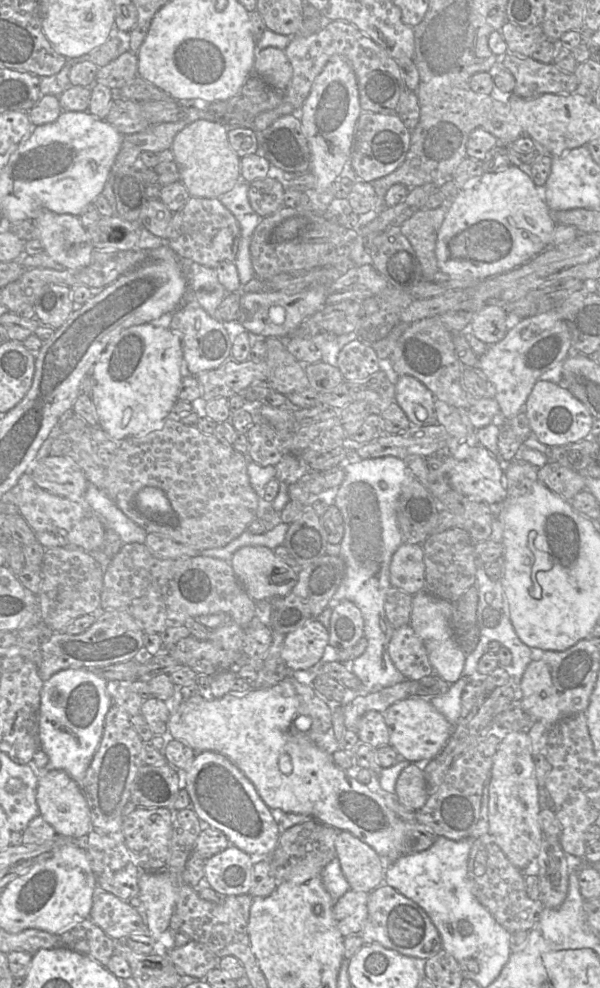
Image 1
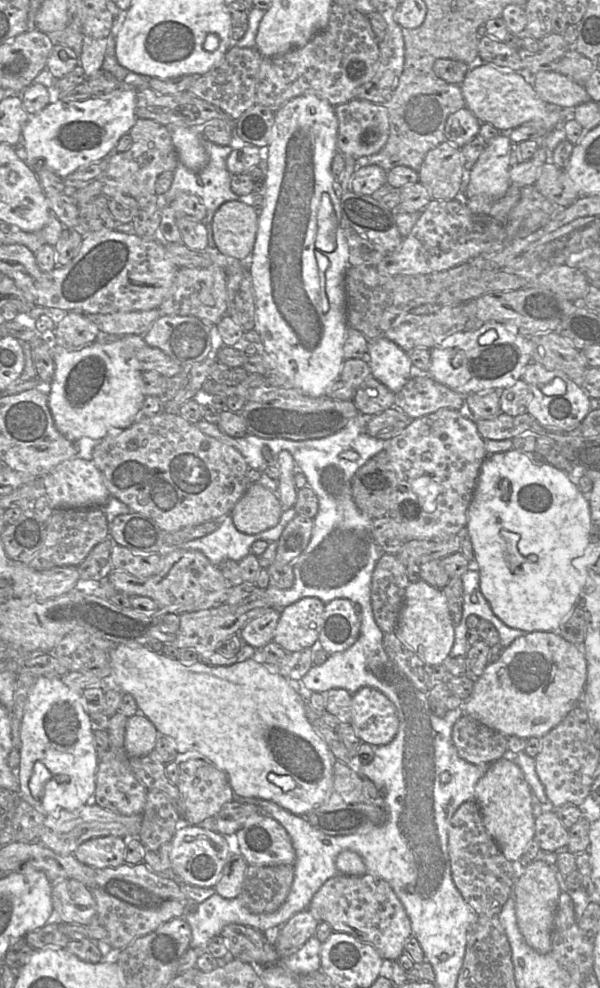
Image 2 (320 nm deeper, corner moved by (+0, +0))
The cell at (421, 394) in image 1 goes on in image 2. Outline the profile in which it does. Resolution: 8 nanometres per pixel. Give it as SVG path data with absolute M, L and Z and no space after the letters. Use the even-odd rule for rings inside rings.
M384 335L369 341L366 361L371 375L393 393L401 390L414 373L408 354Z

